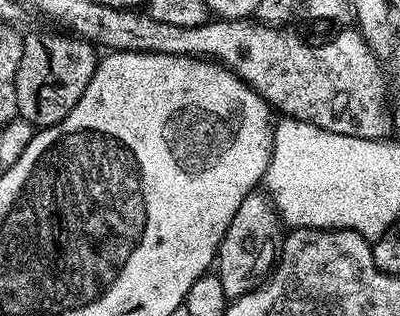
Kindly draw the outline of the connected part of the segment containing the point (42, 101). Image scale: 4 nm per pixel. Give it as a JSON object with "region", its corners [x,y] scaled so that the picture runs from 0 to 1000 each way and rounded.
{"region":[[[65,104],[55,120],[50,212],[40,225],[40,326],[45,370],[78,383],[85,402],[113,402],[150,389],[180,339],[210,301],[250,190],[238,146],[205,120],[135,104]]]}

